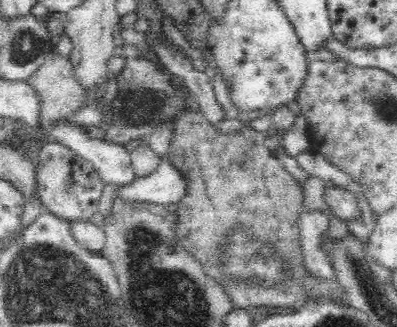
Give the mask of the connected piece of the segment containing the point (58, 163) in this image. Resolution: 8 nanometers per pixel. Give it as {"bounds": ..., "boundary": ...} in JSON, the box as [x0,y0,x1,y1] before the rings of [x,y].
{"bounds":[35,137,106,223],"boundary":[[[45,137],[40,141],[39,157],[35,162],[37,193],[44,209],[53,212],[61,219],[68,222],[72,221],[72,223],[89,221],[99,211],[99,199],[101,199],[101,193],[103,193],[103,187],[105,187],[106,183],[89,160],[69,149],[65,144],[48,141],[47,137]]]}

